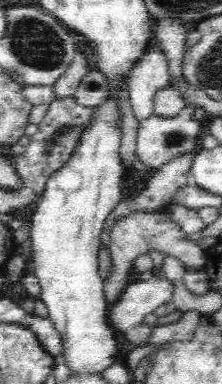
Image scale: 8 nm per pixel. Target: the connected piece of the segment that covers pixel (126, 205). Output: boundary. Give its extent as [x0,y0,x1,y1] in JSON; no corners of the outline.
[106,151,196,227]

